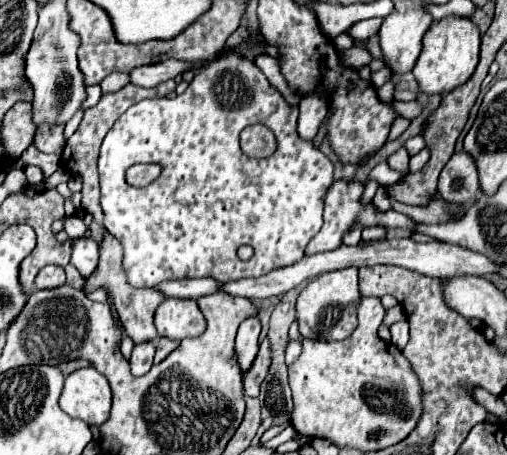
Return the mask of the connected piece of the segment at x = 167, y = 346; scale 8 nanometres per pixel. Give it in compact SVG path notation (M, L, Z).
M157 338L155 340L157 344L157 352L155 352L155 364L159 364L161 360L165 360L177 346L179 342L177 340L169 340L169 338Z

